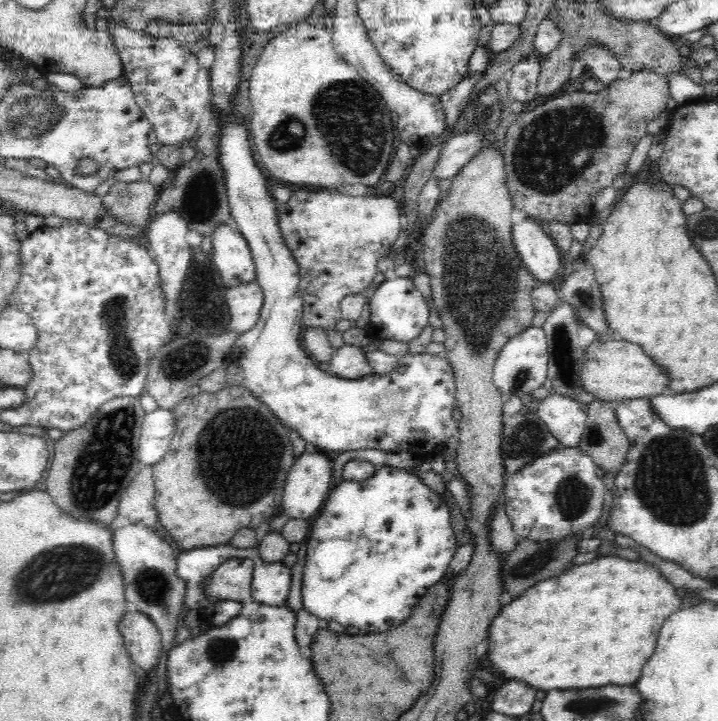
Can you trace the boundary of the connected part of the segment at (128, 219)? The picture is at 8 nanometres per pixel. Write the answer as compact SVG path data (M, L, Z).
M142 178L131 183L116 182L101 197L112 217L145 230L153 216L152 208L154 200L157 200L157 190L147 179Z

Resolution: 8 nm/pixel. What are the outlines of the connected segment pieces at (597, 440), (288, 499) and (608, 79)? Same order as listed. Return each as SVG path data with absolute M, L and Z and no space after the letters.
M600 399L589 404L586 430L578 444L578 450L590 455L602 471L618 471L629 448L629 440L616 418L614 405Z
M320 450L300 452L295 456L293 466L290 467L289 474L286 475L283 495L281 498L281 512L284 512L290 519L304 519L311 522L318 510L322 508L326 498L331 491L330 480L332 480L333 462L328 455Z
M588 46L588 50L582 54L582 61L585 68L606 88L620 78L621 66L607 48Z

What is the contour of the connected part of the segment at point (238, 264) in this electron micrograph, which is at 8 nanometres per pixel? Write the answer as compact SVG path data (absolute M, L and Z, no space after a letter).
M223 224L216 228L211 252L212 261L218 266L226 286L236 287L255 279L252 252L244 236L232 225Z

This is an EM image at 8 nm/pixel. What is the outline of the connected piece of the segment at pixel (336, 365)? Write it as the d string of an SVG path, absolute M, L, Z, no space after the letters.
M344 344L335 349L327 364L327 373L342 379L364 379L373 373L365 353L355 345Z

